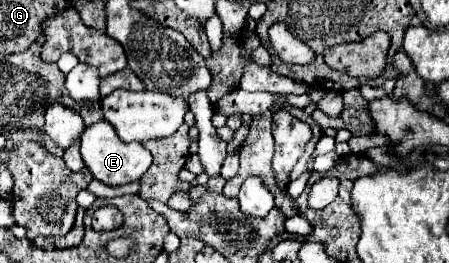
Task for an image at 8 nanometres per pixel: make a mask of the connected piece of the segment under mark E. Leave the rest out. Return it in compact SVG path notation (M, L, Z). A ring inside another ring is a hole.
M108 121L94 123L92 127L86 127L82 133L82 161L92 171L96 179L100 179L106 185L124 185L138 181L150 167L152 155L142 147L142 143L124 143L118 139L114 127Z

